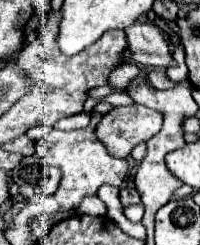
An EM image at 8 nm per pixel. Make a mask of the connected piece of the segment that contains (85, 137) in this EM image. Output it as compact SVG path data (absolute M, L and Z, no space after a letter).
M92 112L90 124L86 128L74 130L74 132L60 132L60 130L50 130L40 142L36 142L36 156L42 158L46 164L56 166L62 170L62 180L58 190L52 196L34 196L26 204L26 214L28 218L38 218L38 216L52 216L56 212L74 212L80 202L86 196L96 196L98 188L102 184L110 186L120 186L122 180L126 178L128 172L128 162L122 158L112 158L104 144L96 140L94 128L102 116Z

